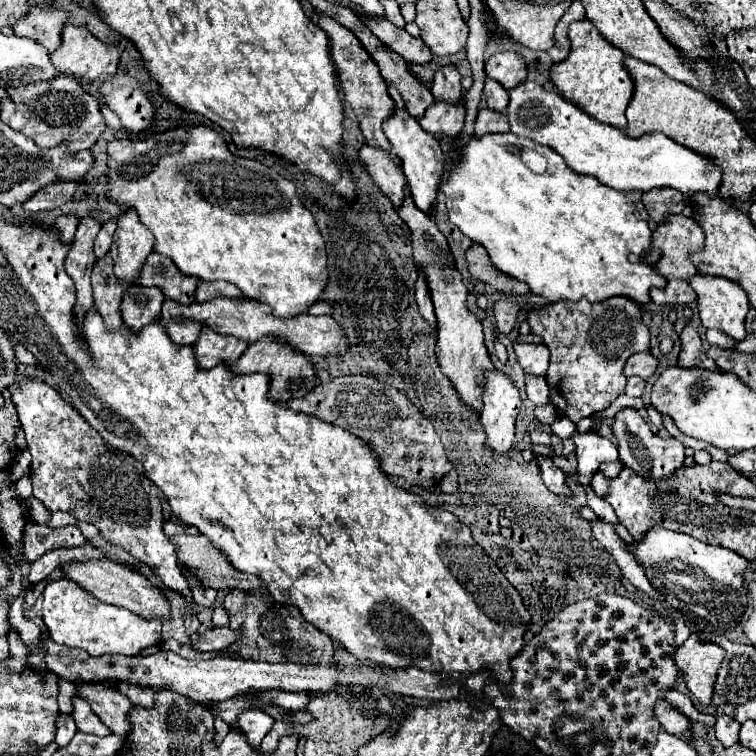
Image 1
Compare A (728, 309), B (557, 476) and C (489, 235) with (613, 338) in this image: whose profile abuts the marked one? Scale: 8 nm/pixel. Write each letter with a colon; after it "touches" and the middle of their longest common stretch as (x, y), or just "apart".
A: apart
B: apart
C: touches (597, 301)

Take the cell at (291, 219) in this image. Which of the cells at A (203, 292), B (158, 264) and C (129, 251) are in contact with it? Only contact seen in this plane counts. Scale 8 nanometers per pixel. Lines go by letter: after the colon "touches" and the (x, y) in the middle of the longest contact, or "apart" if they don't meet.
A: touches (225, 281)
B: touches (176, 265)
C: touches (143, 224)

